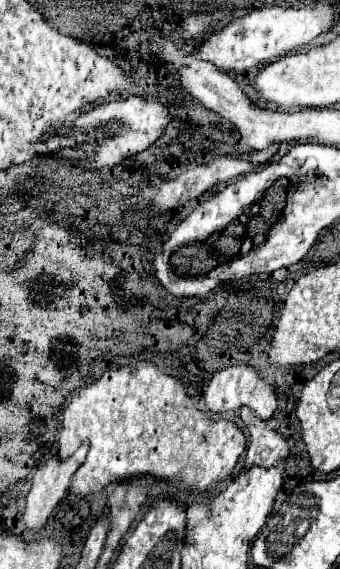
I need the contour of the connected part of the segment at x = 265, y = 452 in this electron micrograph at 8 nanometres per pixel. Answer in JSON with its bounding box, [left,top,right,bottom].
[240,407,290,467]

